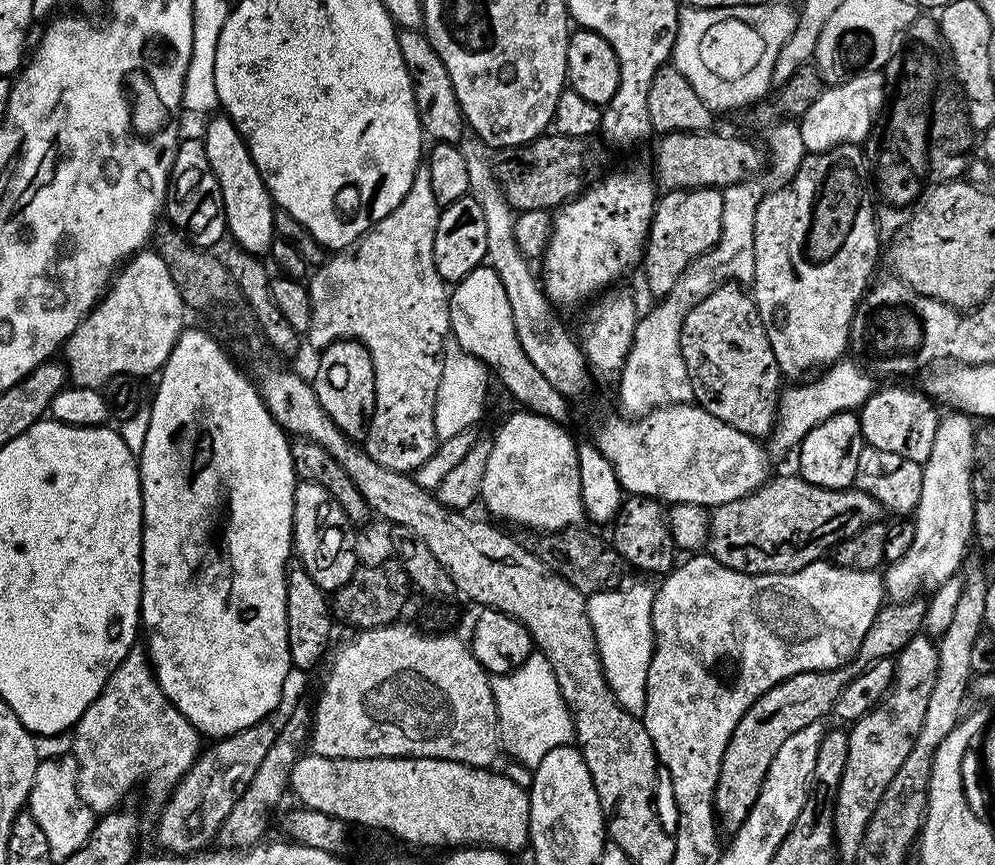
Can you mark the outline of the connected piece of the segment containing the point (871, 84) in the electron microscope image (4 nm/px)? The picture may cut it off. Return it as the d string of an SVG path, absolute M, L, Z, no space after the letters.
M883 71L863 72L841 84L825 87L818 102L798 120L807 151L825 152L839 144L860 144L868 135L869 139L885 104Z

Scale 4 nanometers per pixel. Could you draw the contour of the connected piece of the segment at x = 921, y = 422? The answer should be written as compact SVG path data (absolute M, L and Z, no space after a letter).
M884 388L881 392L880 389L873 391L868 401L858 409L865 445L887 450L890 454L902 454L902 458L924 465L926 458L930 458L930 449L934 447L934 434L941 418L935 407L937 405L920 390Z

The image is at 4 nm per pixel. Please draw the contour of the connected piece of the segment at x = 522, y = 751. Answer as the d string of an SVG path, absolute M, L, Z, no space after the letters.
M533 650L522 666L518 666L506 676L497 676L492 680L492 693L498 714L500 727L500 742L505 753L509 752L511 759L517 764L525 764L527 768L535 770L538 762L563 744L572 744L574 729L572 727L572 713L568 711L566 702L560 693L558 682L552 673L550 662L538 650Z

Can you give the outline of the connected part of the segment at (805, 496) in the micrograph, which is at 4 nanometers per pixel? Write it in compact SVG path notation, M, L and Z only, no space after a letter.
M799 474L775 476L765 480L762 487L754 489L750 494L711 509L706 552L718 562L722 562L722 566L751 576L797 572L810 566L815 560L827 557L840 541L858 534L866 526L881 523L880 503L860 488L814 486Z

